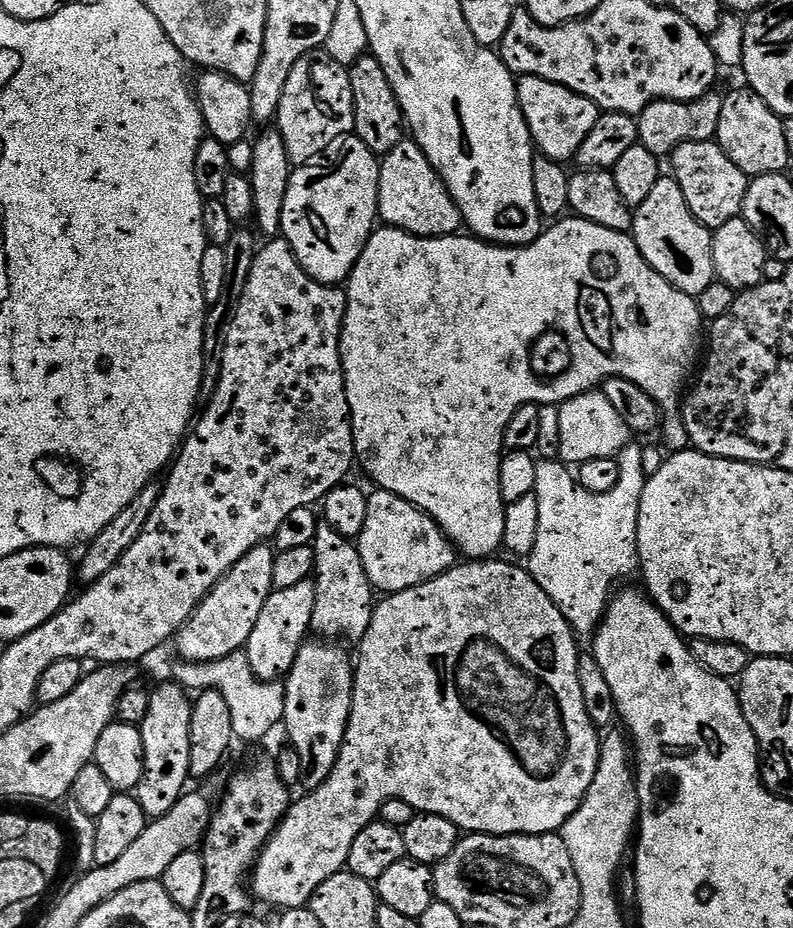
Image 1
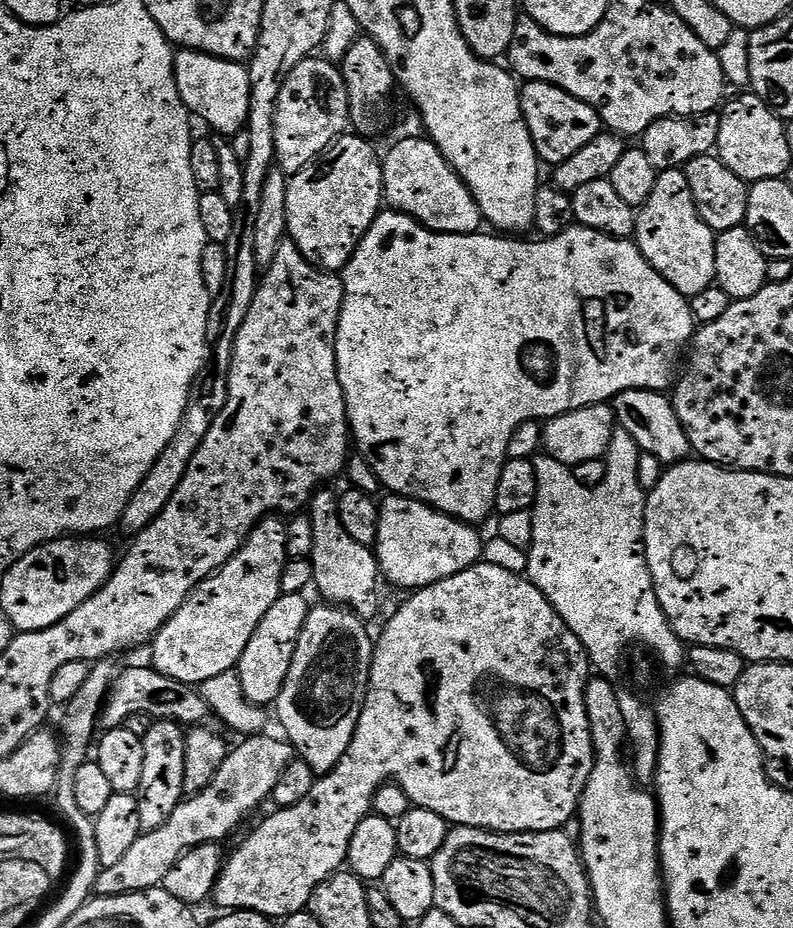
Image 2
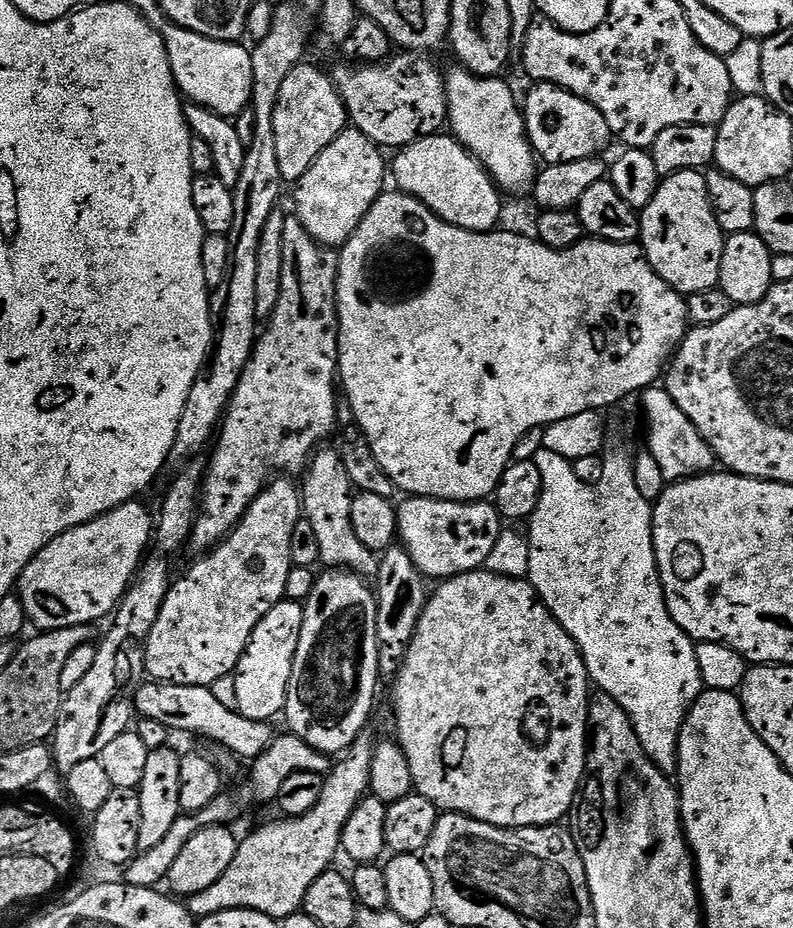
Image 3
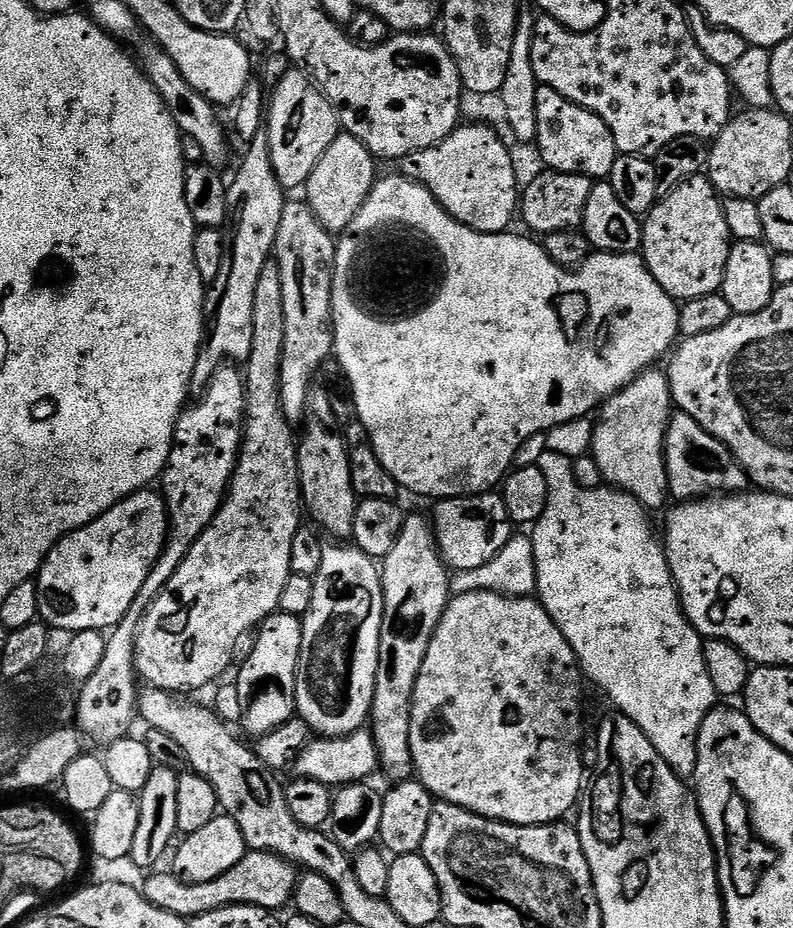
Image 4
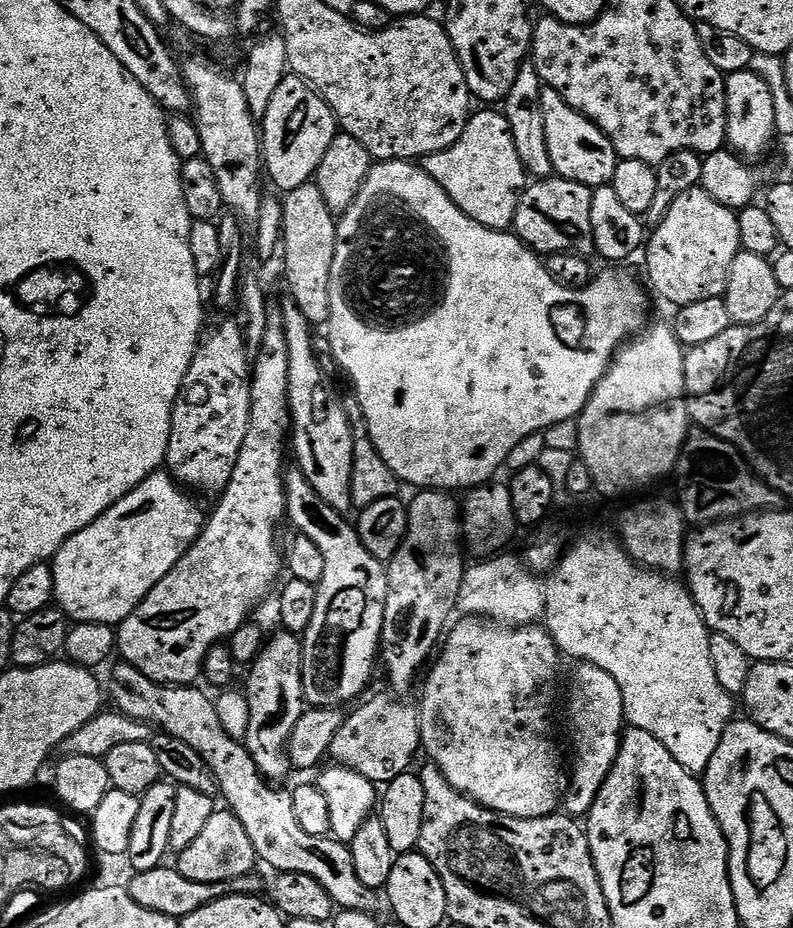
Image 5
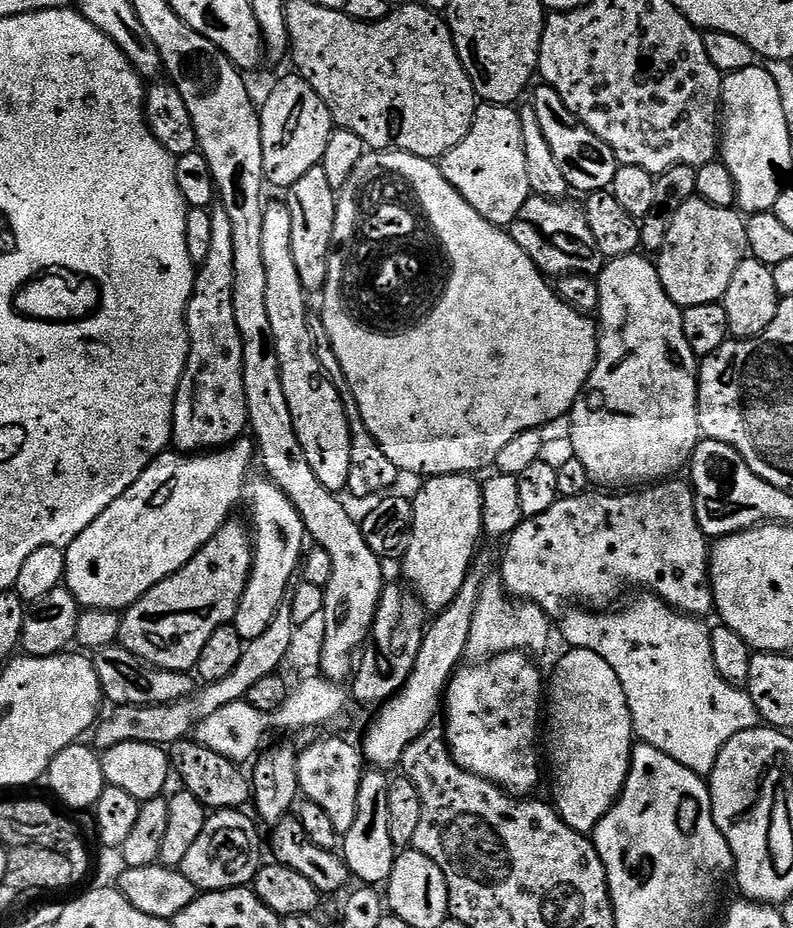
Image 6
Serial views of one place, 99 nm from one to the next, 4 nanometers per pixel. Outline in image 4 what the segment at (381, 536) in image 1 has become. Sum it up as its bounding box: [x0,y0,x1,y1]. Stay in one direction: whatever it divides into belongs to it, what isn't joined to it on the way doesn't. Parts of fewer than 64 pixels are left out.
[434,491,514,573]

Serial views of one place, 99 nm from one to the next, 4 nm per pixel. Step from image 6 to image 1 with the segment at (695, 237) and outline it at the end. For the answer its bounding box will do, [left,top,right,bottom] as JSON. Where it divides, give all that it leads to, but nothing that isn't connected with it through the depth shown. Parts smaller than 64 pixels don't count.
[630,175,716,296]

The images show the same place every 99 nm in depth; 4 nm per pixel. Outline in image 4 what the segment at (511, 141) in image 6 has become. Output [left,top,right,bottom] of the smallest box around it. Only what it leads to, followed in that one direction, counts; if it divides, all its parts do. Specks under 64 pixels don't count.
[399,123,518,232]

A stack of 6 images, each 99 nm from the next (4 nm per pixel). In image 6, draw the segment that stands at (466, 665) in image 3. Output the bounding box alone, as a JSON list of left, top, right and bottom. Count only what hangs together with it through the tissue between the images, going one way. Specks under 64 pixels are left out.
[442,651,546,798]

